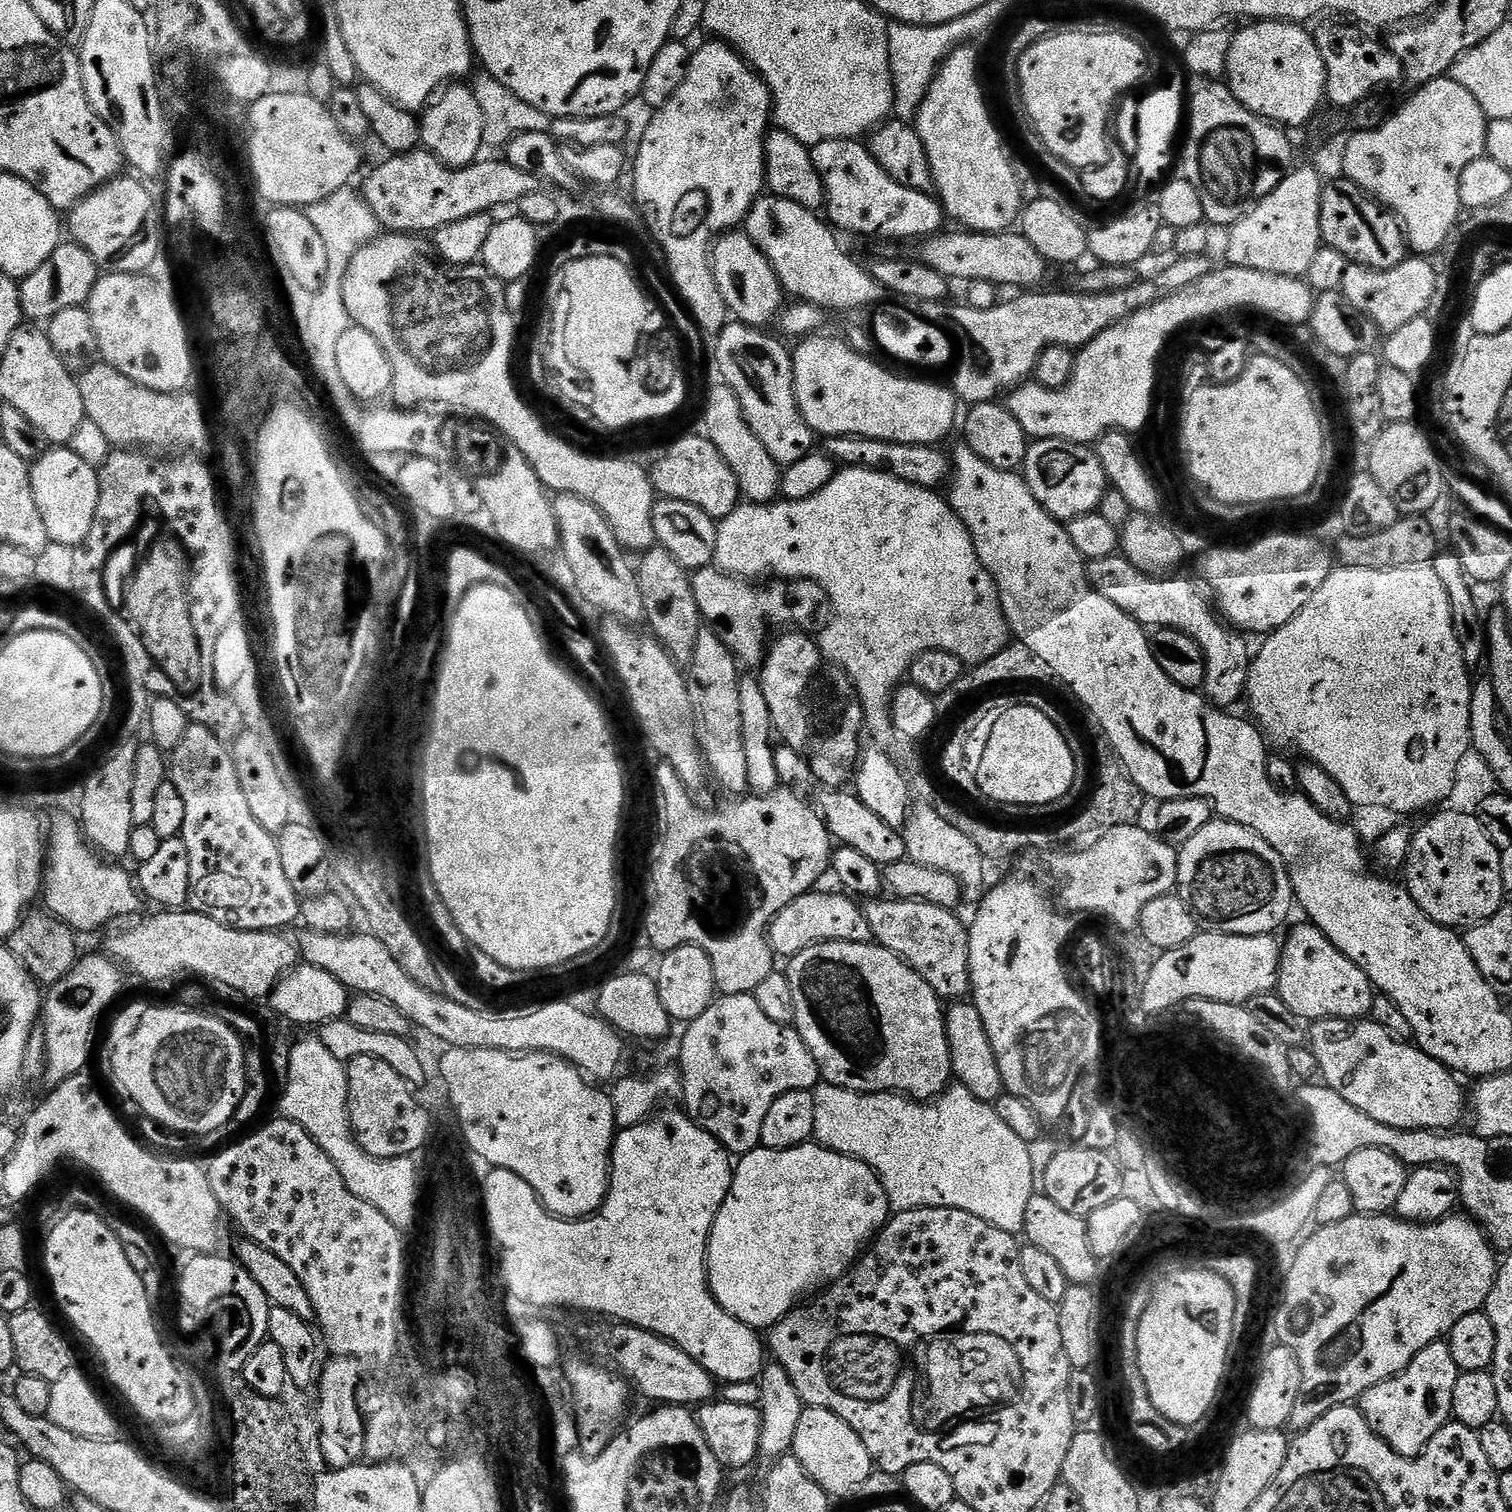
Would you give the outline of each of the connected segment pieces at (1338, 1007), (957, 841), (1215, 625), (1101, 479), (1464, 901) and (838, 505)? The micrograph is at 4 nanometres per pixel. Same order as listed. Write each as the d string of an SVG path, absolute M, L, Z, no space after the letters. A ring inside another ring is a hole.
M1303 922L1288 937L1280 950L1280 973L1276 988L1282 1002L1304 1022L1317 1020L1358 1020L1369 1015L1374 989L1368 976L1346 958L1321 934L1316 925Z
M923 806L917 809L917 812L915 809L909 815L902 829L904 845L908 851L907 859L918 862L922 866L930 866L934 870L946 870L946 874L952 874L954 878L958 878L963 903L972 904L971 906L979 905L986 891L984 855L980 853L978 846L974 846L974 842L970 842L970 838L966 838L966 834L962 834L962 830L954 830L950 822L942 822L942 818L934 814L934 810ZM946 834L948 836L944 836Z
M1122 554L1087 561L1086 567L1088 580L1094 590L1098 590L1102 598L1114 602L1118 610L1126 610L1126 614L1144 625L1145 629L1176 628L1182 634L1194 638L1194 642L1198 642L1206 662L1202 692L1215 707L1228 710L1233 707L1231 704L1236 704L1239 700L1241 703L1245 699L1248 671L1252 665L1250 648L1248 652L1248 644L1244 641L1247 639L1221 619L1213 601L1195 579L1187 580L1181 574L1171 578L1147 576L1139 572Z
M1065 440L1029 443L1022 475L1038 503L1061 522L1097 511L1102 498L1110 490L1108 475L1102 470L1102 462L1098 462L1095 451L1091 447Z
M1440 812L1432 816L1419 829L1413 831L1406 873L1408 893L1418 902L1422 911L1434 922L1453 930L1467 930L1490 918L1506 903L1506 889L1502 882L1502 866L1498 846L1486 834L1479 815L1468 812Z
M841 467L830 482L818 494L801 500L777 499L770 504L750 504L741 502L726 518L722 518L716 525L716 545L714 546L714 564L720 571L737 578L752 578L748 576L764 576L768 568L776 576L784 576L788 580L816 580L826 590L832 603L832 618L823 625L821 636L818 636L820 654L825 661L840 668L854 682L860 695L865 725L876 727L876 732L884 736L893 731L892 726L892 697L902 681L908 675L908 668L926 650L946 650L963 660L965 665L981 664L994 654L998 654L1010 643L1010 629L1004 611L998 598L998 590L984 569L984 564L974 550L974 542L958 514L951 504L939 491L914 486L910 482L902 482L894 478L889 472L871 472L865 468Z

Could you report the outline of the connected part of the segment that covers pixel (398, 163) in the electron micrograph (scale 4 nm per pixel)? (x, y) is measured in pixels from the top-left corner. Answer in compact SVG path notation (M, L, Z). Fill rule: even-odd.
M427 150L401 152L387 157L364 180L362 197L380 223L392 234L432 234L437 228L462 222L474 214L491 213L503 204L519 205L526 194L541 191L537 177L510 166L507 159L477 159L465 168L447 168Z

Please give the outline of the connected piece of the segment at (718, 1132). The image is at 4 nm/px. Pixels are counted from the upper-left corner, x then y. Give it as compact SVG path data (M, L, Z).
M717 995L706 1014L685 1028L678 1063L683 1111L733 1157L761 1147L762 1122L782 1094L812 1092L821 1083L818 1062L800 1033L766 1018L755 995Z

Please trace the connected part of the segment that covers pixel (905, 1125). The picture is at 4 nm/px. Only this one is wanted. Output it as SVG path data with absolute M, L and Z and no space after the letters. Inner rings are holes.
M821 1083L812 1092L812 1097L814 1098L815 1143L843 1156L860 1160L866 1166L873 1168L886 1190L888 1207L893 1213L909 1212L919 1208L953 1208L954 1210L966 1210L970 1214L974 1214L974 1218L982 1218L982 1222L990 1222L990 1226L998 1226L998 1230L1006 1230L1013 1234L1023 1233L1026 1205L1030 1203L1030 1198L1034 1194L1032 1183L1036 1180L1036 1172L1032 1169L1033 1149L1026 1142L1022 1142L1022 1138L1018 1138L1018 1134L1014 1134L1014 1130L1010 1130L1010 1126L1006 1126L1006 1122L1002 1122L1002 1118L998 1118L993 1105L974 1098L974 1094L970 1094L970 1090L959 1086L950 1086L935 1100L921 1102L895 1092L851 1092L833 1084Z

